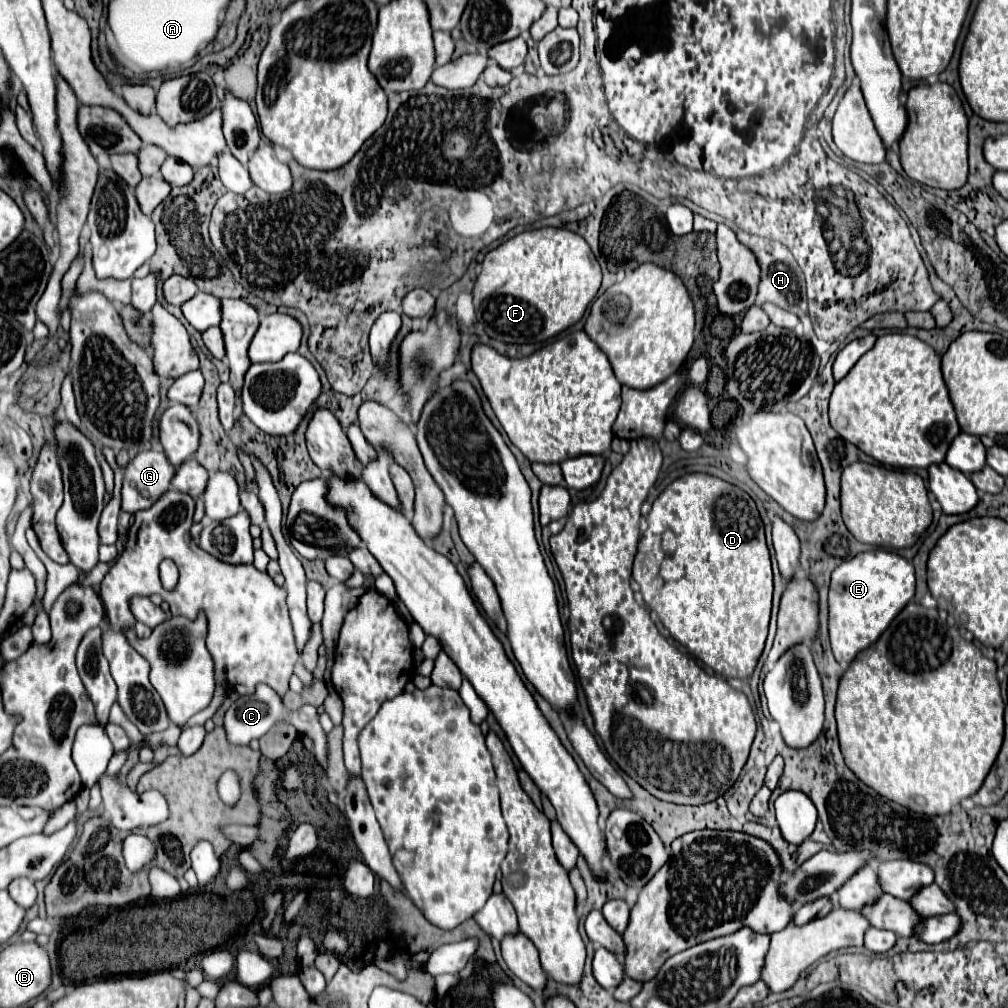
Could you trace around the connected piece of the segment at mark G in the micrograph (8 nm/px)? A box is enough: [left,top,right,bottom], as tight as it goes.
[122,450,174,512]

